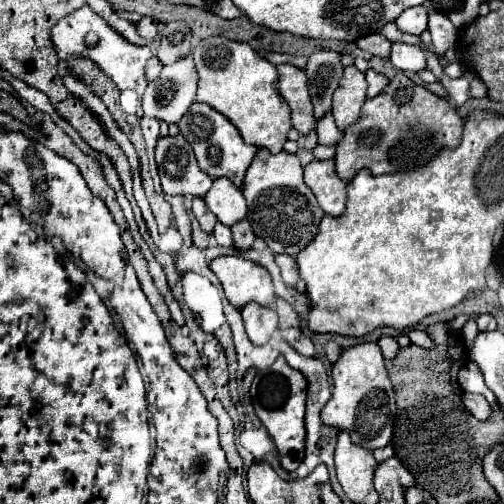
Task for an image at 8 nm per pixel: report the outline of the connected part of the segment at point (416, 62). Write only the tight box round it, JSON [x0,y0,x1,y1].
[391,42,427,72]

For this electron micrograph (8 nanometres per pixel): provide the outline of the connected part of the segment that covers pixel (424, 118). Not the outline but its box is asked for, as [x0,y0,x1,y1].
[335,72,461,182]

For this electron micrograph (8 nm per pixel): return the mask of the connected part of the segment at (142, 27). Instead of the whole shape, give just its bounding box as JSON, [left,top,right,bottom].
[137,18,159,40]

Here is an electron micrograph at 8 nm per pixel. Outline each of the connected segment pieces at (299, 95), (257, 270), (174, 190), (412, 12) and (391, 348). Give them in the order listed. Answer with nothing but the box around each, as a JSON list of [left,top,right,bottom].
[[277,64,315,136],[209,256,275,308],[155,134,213,198],[395,6,429,36],[377,336,401,358]]

